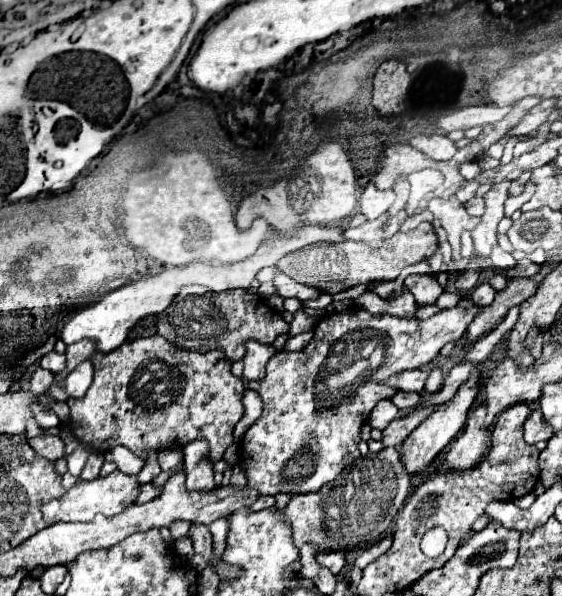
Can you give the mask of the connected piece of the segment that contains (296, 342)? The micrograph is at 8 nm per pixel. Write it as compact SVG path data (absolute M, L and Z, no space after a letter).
M312 331L300 333L300 335L292 337L292 339L288 339L288 343L286 343L286 351L300 351L310 339L312 339Z

